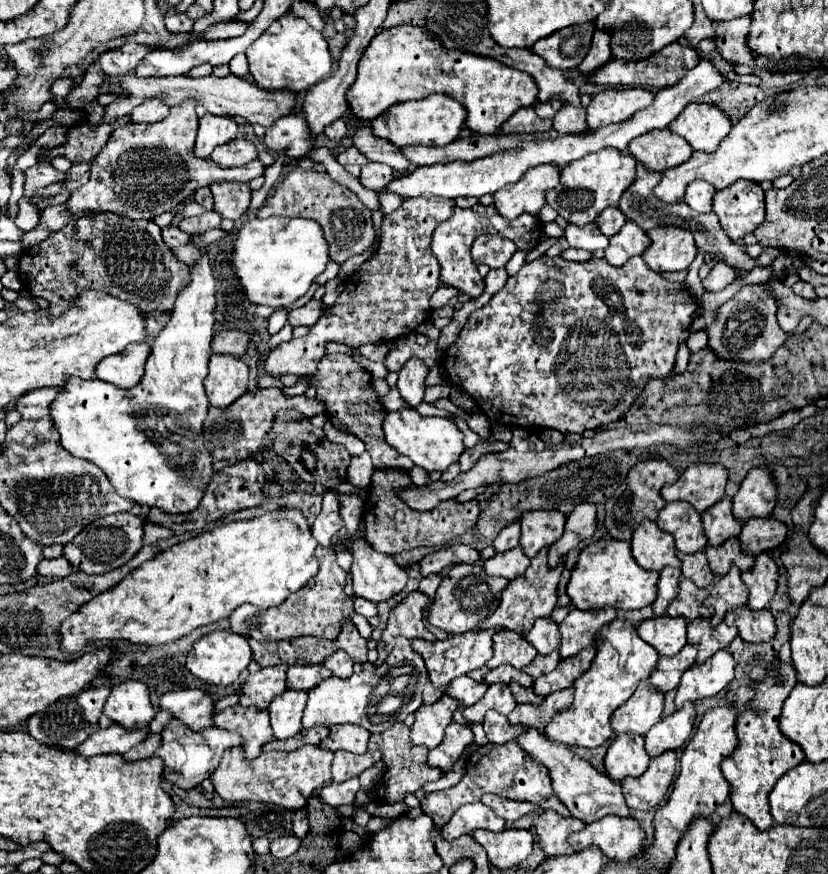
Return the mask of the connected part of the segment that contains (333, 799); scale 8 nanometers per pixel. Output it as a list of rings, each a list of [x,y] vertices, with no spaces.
[[[353,778],[353,780],[347,780],[347,782],[341,782],[341,784],[327,784],[319,796],[321,796],[321,802],[331,806],[331,808],[337,808],[337,806],[351,806],[355,802],[355,794],[359,790],[359,780]]]

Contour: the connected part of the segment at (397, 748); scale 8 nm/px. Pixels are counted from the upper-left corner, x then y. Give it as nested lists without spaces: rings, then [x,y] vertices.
[[[397,722],[393,728],[385,730],[383,734],[379,734],[379,740],[377,740],[377,748],[375,748],[375,736],[371,738],[371,752],[379,750],[383,754],[383,762],[387,766],[383,778],[377,782],[375,786],[375,796],[387,804],[395,804],[395,802],[401,802],[405,798],[405,794],[413,794],[415,790],[423,788],[427,782],[433,782],[433,780],[439,780],[443,776],[443,772],[439,768],[431,768],[427,764],[427,748],[423,746],[415,746],[411,744],[409,740],[409,726],[405,726],[403,722]]]

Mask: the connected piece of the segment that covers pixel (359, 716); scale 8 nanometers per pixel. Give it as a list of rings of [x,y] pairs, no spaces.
[[[353,674],[347,680],[341,678],[329,678],[325,682],[321,682],[317,688],[313,688],[309,692],[309,700],[307,700],[307,708],[303,712],[303,728],[311,728],[311,726],[339,726],[339,724],[359,724],[363,728],[367,728],[369,732],[375,734],[375,688],[379,684],[377,674]]]

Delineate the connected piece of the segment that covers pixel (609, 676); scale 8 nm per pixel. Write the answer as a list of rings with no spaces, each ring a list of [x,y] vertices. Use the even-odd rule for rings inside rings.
[[[617,618],[611,624],[607,624],[599,632],[595,648],[597,652],[595,652],[595,660],[591,662],[591,668],[583,676],[579,676],[573,684],[573,690],[575,690],[573,706],[563,710],[559,716],[555,716],[555,720],[551,720],[545,726],[545,736],[553,742],[563,742],[567,746],[577,744],[583,748],[597,748],[603,742],[607,742],[613,736],[609,718],[615,712],[615,708],[625,704],[631,698],[631,694],[637,690],[639,682],[647,680],[651,672],[657,668],[659,654],[655,652],[655,648],[651,648],[647,642],[639,638],[637,630],[627,620]],[[621,628],[627,632],[633,632],[633,648],[629,654],[619,654],[619,650],[605,636],[609,630],[621,630]]]

